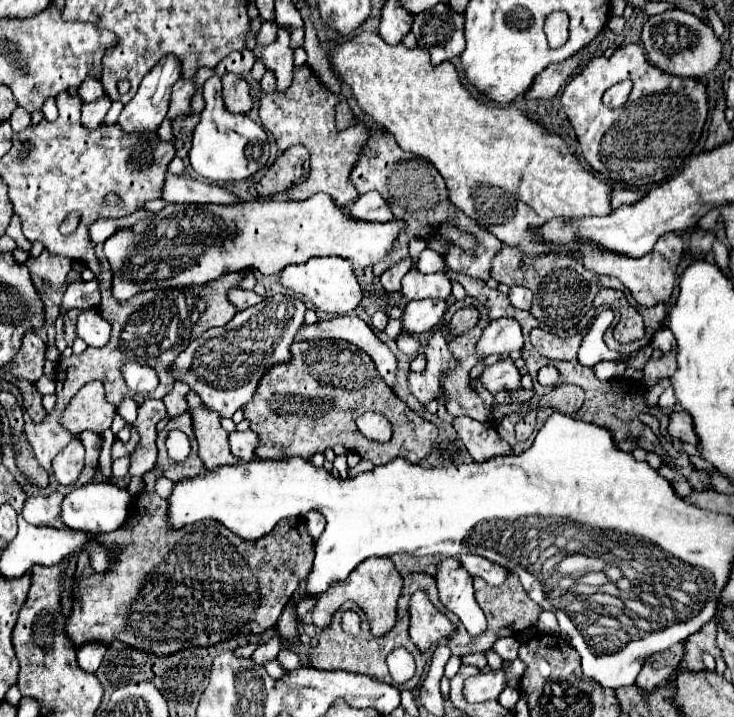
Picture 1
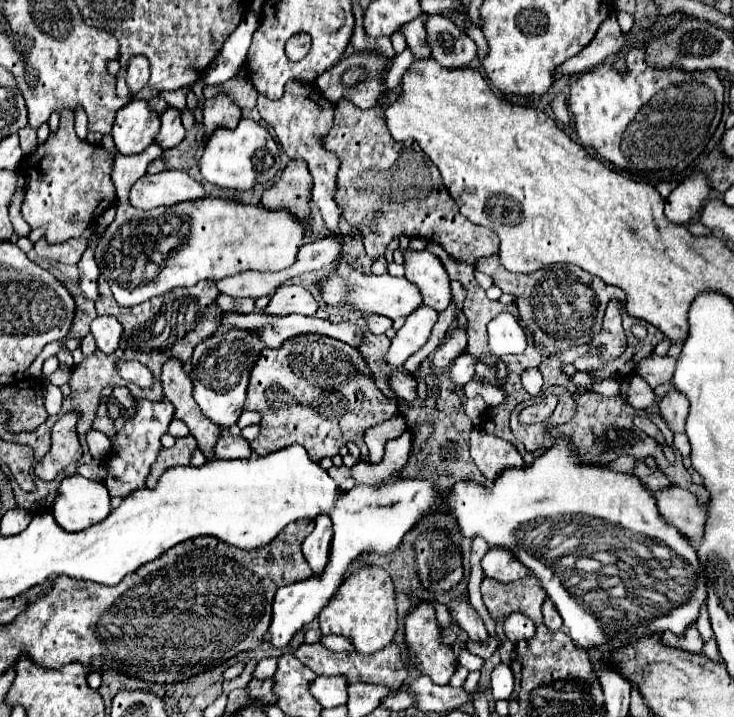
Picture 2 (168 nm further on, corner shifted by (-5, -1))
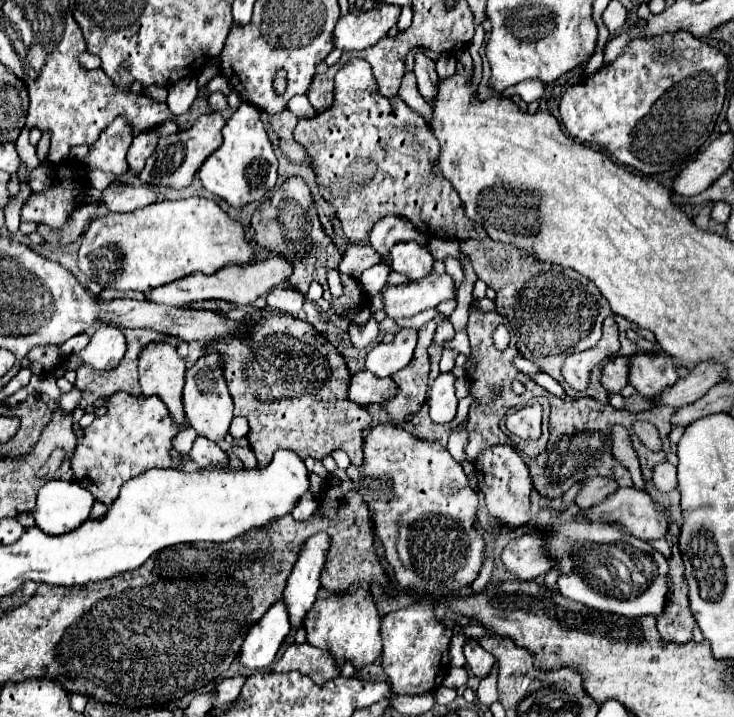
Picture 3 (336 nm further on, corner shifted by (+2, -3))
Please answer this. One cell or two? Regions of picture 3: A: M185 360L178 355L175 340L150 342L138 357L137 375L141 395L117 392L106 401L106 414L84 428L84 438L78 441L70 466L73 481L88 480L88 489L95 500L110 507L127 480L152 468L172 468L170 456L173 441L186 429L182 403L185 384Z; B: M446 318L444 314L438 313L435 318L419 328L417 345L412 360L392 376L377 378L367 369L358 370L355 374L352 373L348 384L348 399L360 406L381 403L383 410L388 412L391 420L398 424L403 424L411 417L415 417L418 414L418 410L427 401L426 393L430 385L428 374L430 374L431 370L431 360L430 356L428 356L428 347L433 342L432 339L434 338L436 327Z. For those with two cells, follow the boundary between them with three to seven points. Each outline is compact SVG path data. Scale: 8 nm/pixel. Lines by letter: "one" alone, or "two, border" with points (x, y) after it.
A: two, border (141, 395), (155, 395), (165, 405), (169, 415), (177, 424), (185, 424)
B: two, border (389, 378), (394, 382), (396, 390), (390, 398), (381, 403)

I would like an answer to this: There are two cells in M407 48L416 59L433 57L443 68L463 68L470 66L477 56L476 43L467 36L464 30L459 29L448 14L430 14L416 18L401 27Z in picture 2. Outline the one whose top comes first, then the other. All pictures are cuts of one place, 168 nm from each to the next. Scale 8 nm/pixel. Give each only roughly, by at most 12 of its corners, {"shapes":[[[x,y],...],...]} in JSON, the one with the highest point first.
{"shapes":[[[448,14],[426,15],[431,57],[468,67],[476,43]],[[425,17],[403,24],[400,30],[416,59],[431,57]]]}

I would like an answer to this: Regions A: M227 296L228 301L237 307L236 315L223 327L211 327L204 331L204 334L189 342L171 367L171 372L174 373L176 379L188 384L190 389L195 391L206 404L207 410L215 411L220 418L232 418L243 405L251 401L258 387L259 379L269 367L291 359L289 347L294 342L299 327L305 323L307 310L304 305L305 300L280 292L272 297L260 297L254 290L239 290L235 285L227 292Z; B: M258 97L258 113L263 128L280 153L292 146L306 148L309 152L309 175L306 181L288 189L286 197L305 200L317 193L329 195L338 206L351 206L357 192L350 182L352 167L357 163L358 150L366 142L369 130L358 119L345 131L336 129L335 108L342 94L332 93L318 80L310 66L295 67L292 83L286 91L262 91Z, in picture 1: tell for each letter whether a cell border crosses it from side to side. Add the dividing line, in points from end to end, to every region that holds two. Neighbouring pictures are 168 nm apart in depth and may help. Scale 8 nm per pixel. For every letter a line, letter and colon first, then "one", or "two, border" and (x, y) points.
A: two, border (264, 297), (259, 302), (237, 311)
B: one

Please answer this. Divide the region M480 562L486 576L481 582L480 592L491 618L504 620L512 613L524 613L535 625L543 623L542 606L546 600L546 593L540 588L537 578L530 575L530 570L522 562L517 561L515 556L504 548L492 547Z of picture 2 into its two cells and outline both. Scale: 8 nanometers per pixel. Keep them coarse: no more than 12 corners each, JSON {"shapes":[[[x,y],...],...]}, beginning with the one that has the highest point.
{"shapes":[[[490,547],[480,562],[487,578],[503,584],[530,575],[504,548]],[[533,575],[480,592],[494,620],[524,613],[543,623],[546,593]]]}

